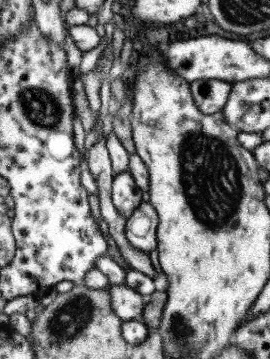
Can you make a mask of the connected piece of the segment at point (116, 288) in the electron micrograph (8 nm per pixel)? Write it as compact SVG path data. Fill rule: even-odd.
M109 283L104 289L109 290L111 307L123 321L140 319L146 301L145 296L138 294L125 284Z

